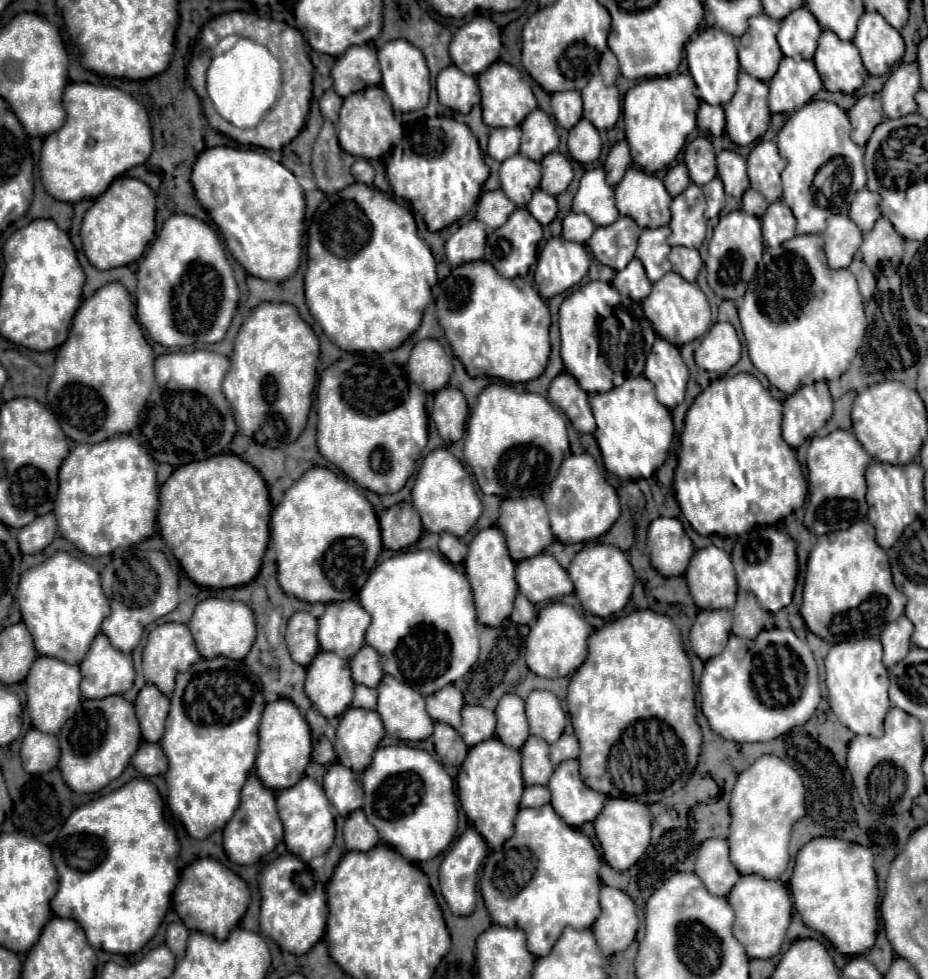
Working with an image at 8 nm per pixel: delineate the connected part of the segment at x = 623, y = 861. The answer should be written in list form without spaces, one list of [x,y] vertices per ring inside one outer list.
[[[628,797],[608,798],[604,809],[594,821],[594,829],[602,847],[604,861],[612,869],[628,871],[644,855],[646,847],[650,845],[650,821],[652,821],[652,815],[648,811],[648,805],[640,801],[632,801]]]

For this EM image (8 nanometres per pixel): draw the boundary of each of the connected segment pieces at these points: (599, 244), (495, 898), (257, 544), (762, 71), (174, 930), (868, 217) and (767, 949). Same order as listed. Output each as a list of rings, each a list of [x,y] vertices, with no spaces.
[[[618,217],[612,225],[596,227],[588,247],[602,265],[620,271],[634,259],[640,231],[642,229],[630,217]]]
[[[552,805],[520,809],[514,835],[494,851],[480,875],[480,893],[496,925],[516,925],[528,937],[528,951],[534,957],[550,953],[564,927],[588,929],[600,915],[600,857],[592,841],[566,825]]]
[[[220,453],[216,457],[208,457],[204,461],[192,461],[174,469],[168,481],[160,487],[160,509],[158,509],[158,527],[162,539],[172,549],[176,559],[180,561],[186,575],[204,587],[224,589],[224,587],[240,587],[250,583],[262,563],[262,555],[266,551],[270,533],[270,497],[266,481],[260,473],[240,459],[234,453]]]
[[[764,13],[750,19],[750,29],[738,39],[738,59],[742,71],[766,83],[776,75],[778,63],[784,57],[776,43],[778,29],[778,21]]]
[[[170,923],[166,929],[166,945],[178,959],[184,957],[188,935],[190,935],[190,931],[182,923]]]
[[[862,189],[856,193],[852,205],[850,205],[850,219],[860,227],[860,231],[868,231],[872,229],[872,225],[876,223],[876,219],[880,217],[880,195],[872,193],[868,189]]]
[[[756,873],[742,875],[740,881],[732,887],[732,893],[728,895],[728,903],[736,913],[732,927],[734,937],[744,945],[748,957],[752,959],[774,957],[782,947],[792,917],[792,899],[786,885],[780,879],[764,879]]]

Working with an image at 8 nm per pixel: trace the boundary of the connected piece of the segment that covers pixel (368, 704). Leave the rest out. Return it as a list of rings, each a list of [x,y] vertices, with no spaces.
[[[356,685],[356,687],[354,687],[352,707],[374,709],[374,707],[376,707],[376,689],[370,689],[370,687],[366,687],[366,685]]]

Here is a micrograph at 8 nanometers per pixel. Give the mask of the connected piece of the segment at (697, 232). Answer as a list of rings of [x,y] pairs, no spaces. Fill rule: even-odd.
[[[690,183],[684,193],[672,199],[670,211],[670,231],[668,245],[684,245],[684,247],[700,247],[706,237],[706,219],[704,219],[706,199],[702,189],[696,183]]]

